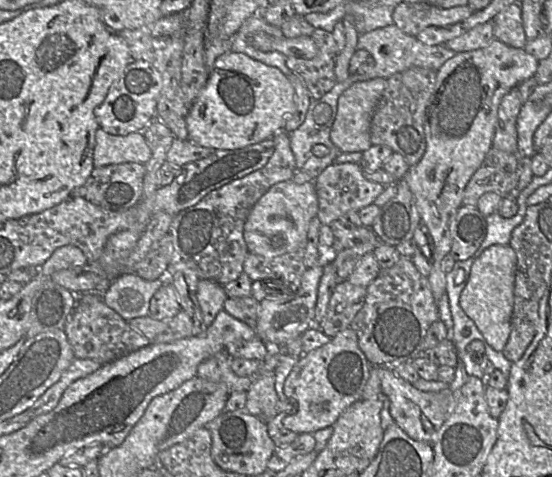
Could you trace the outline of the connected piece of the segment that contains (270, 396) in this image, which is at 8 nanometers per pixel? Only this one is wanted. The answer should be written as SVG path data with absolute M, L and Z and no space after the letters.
M267 374L252 383L247 390L247 401L244 408L248 413L268 422L279 413L295 413L295 401L283 401L275 389L274 374Z

